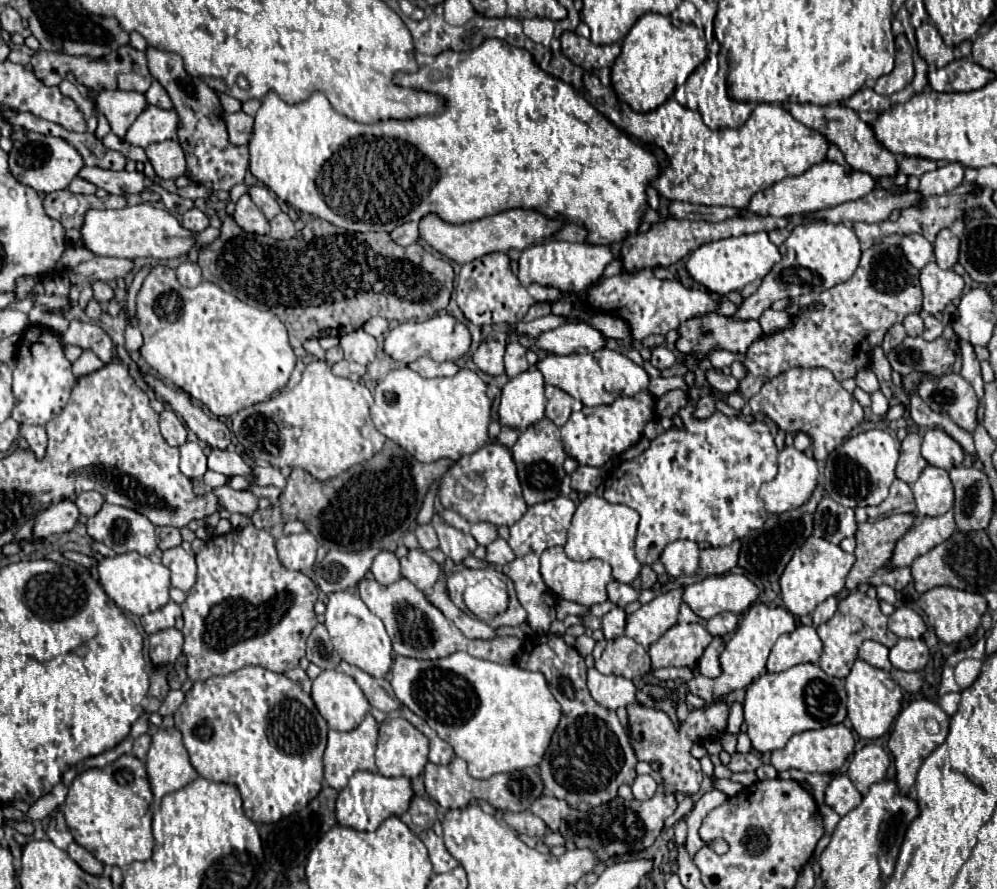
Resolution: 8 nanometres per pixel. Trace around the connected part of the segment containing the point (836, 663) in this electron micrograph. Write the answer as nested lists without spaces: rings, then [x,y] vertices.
[[[851,592],[847,598],[843,598],[839,602],[839,608],[835,612],[835,616],[817,626],[817,634],[823,642],[823,652],[821,652],[821,660],[819,666],[821,670],[825,670],[825,674],[835,676],[835,678],[845,678],[857,658],[857,650],[863,644],[863,640],[877,640],[881,644],[892,648],[898,641],[898,637],[894,634],[889,634],[887,628],[887,616],[879,610],[879,600],[871,600],[865,592]]]

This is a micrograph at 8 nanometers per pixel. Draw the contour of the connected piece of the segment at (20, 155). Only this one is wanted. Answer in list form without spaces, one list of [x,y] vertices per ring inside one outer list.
[[[27,136],[25,140],[15,140],[13,150],[9,152],[9,172],[17,182],[31,186],[39,194],[49,194],[55,190],[65,190],[67,184],[77,176],[83,168],[83,158],[79,152],[65,142],[63,138],[55,136]]]

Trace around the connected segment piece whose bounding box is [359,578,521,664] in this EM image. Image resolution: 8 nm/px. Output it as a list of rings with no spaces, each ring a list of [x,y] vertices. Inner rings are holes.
[[[365,578],[359,582],[359,594],[361,594],[361,600],[367,604],[367,608],[383,620],[387,634],[393,642],[393,652],[399,656],[435,660],[435,658],[449,656],[457,650],[463,650],[475,658],[483,658],[483,660],[491,660],[491,662],[499,662],[499,664],[507,664],[507,662],[515,664],[515,658],[521,652],[519,638],[497,636],[493,642],[465,638],[457,630],[457,626],[449,618],[445,618],[441,614],[441,610],[437,610],[427,600],[427,596],[415,584],[411,584],[407,578],[399,578],[397,582],[387,584],[387,586],[379,584],[373,578]]]

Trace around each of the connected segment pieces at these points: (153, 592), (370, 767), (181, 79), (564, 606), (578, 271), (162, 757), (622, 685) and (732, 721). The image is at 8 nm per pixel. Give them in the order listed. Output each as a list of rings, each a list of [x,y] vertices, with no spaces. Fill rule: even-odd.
[[[127,552],[113,558],[101,558],[97,562],[97,572],[105,594],[119,608],[129,610],[131,614],[143,616],[169,602],[169,568],[165,568],[161,562],[153,562],[151,558],[145,558],[137,552]]]
[[[367,714],[365,720],[353,728],[351,732],[339,732],[339,730],[329,730],[329,742],[327,742],[327,750],[323,754],[323,764],[325,764],[325,782],[335,788],[335,790],[343,790],[349,782],[349,778],[357,772],[357,770],[367,770],[367,772],[377,772],[375,766],[375,744],[377,744],[377,732],[379,732],[379,724],[377,720]]]
[[[147,48],[147,60],[151,76],[167,90],[173,110],[179,116],[179,144],[187,158],[187,170],[193,184],[205,186],[213,192],[217,190],[231,190],[237,184],[243,184],[243,178],[249,170],[249,148],[247,146],[235,146],[229,142],[221,102],[215,90],[211,90],[201,78],[193,78],[185,72],[183,60],[179,54]]]
[[[561,600],[561,602],[557,604],[557,620],[565,620],[565,616],[569,616],[569,614],[587,614],[587,610],[589,610],[587,606]]]
[[[547,240],[541,244],[535,244],[521,252],[519,258],[519,282],[523,286],[529,286],[533,282],[541,286],[553,286],[557,290],[565,292],[579,292],[585,286],[597,282],[605,270],[605,266],[613,260],[611,246],[603,244],[573,244],[573,242],[561,242],[561,240]]]
[[[159,728],[153,734],[145,766],[155,804],[159,804],[165,794],[187,786],[199,776],[189,762],[189,754],[181,742],[181,732],[177,728]]]
[[[591,668],[589,676],[587,676],[587,686],[589,686],[593,700],[597,704],[601,704],[603,708],[617,710],[617,708],[625,708],[625,706],[637,702],[635,684],[621,676],[605,676],[605,674],[597,672],[595,668]]]
[[[733,704],[731,714],[729,714],[729,726],[727,726],[727,734],[735,734],[739,732],[739,726],[743,724],[743,708],[741,704]]]

